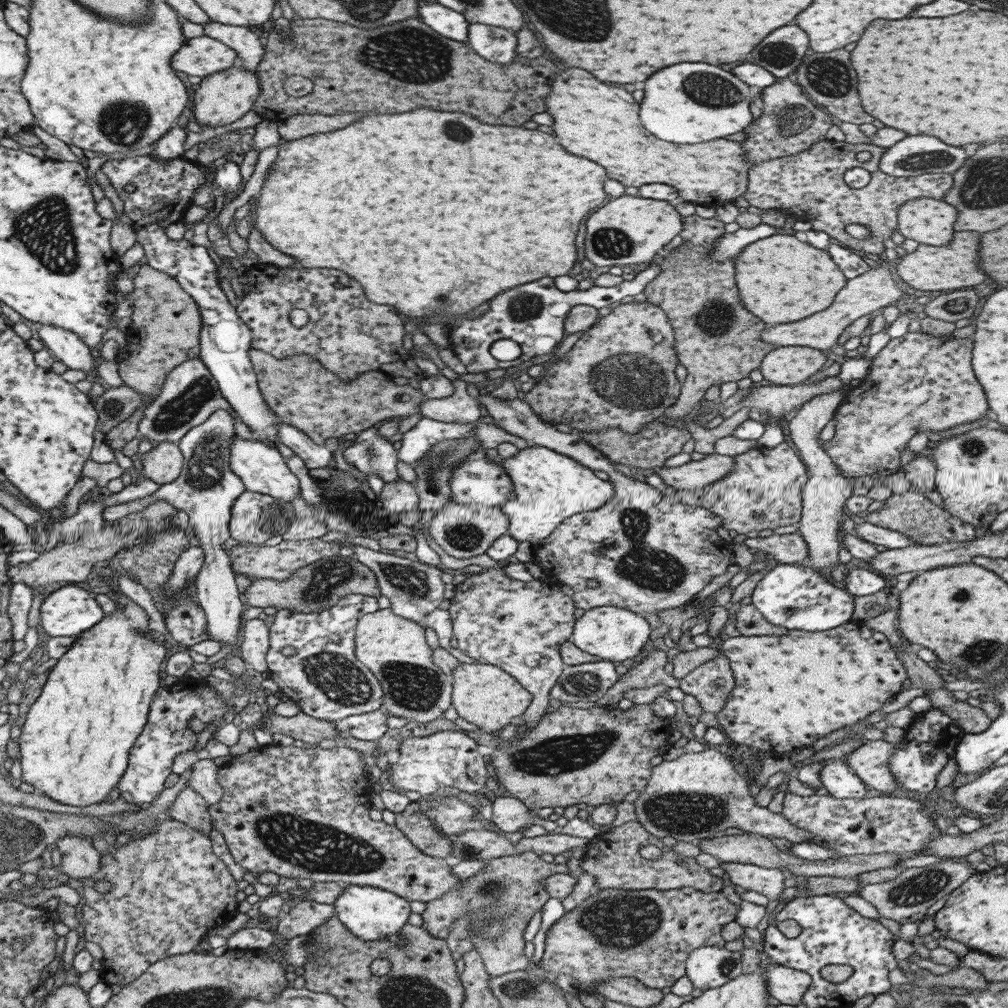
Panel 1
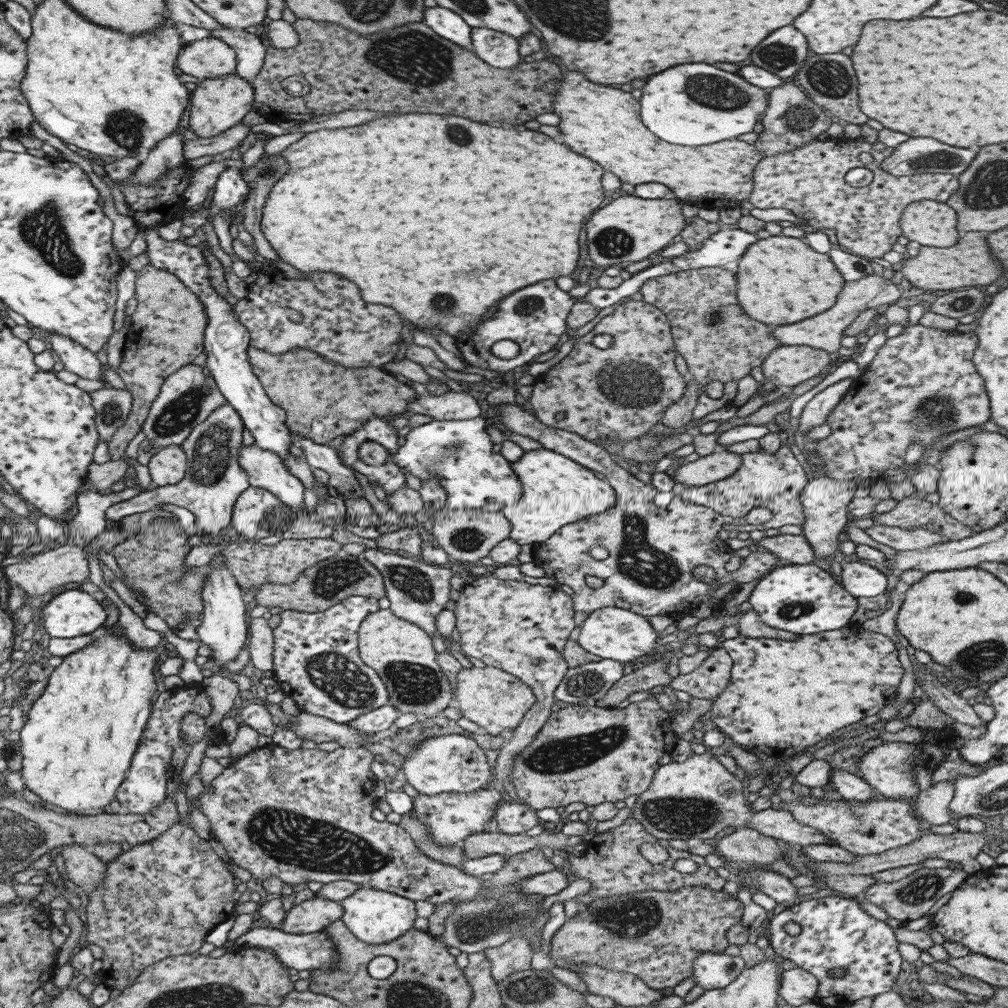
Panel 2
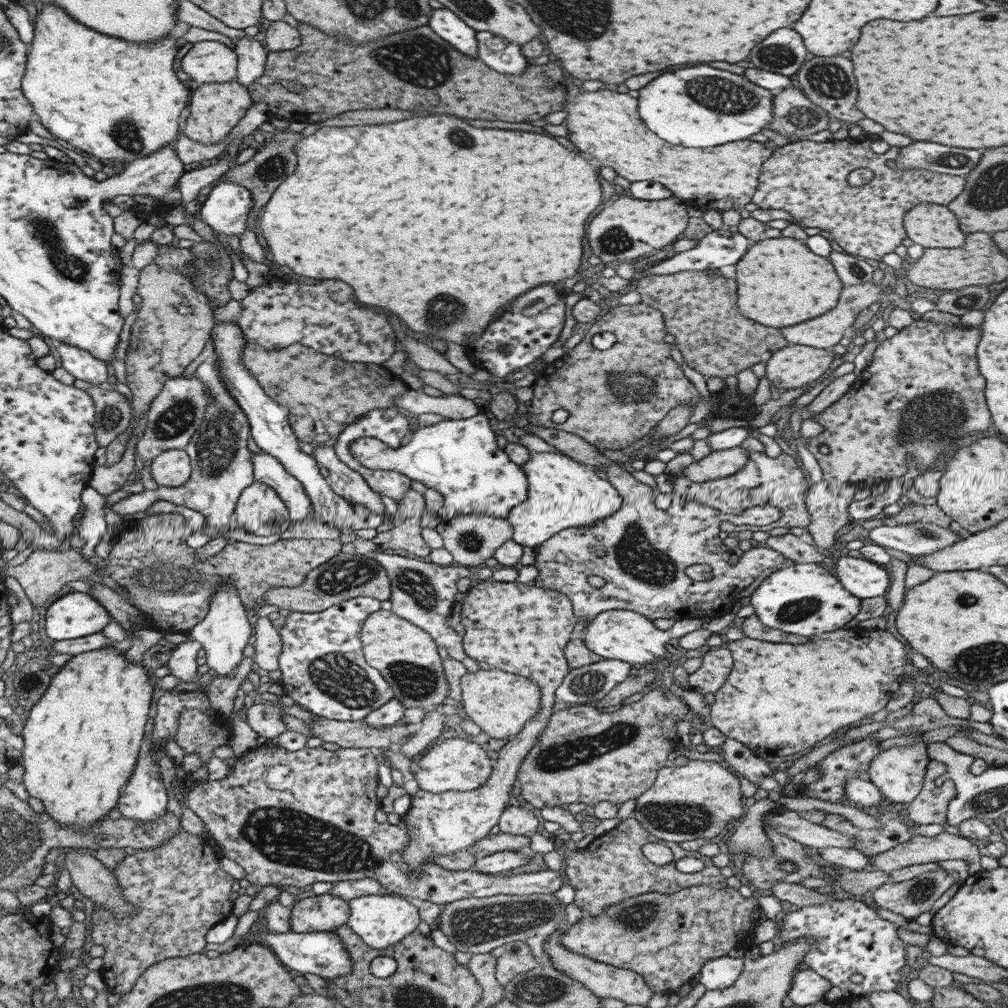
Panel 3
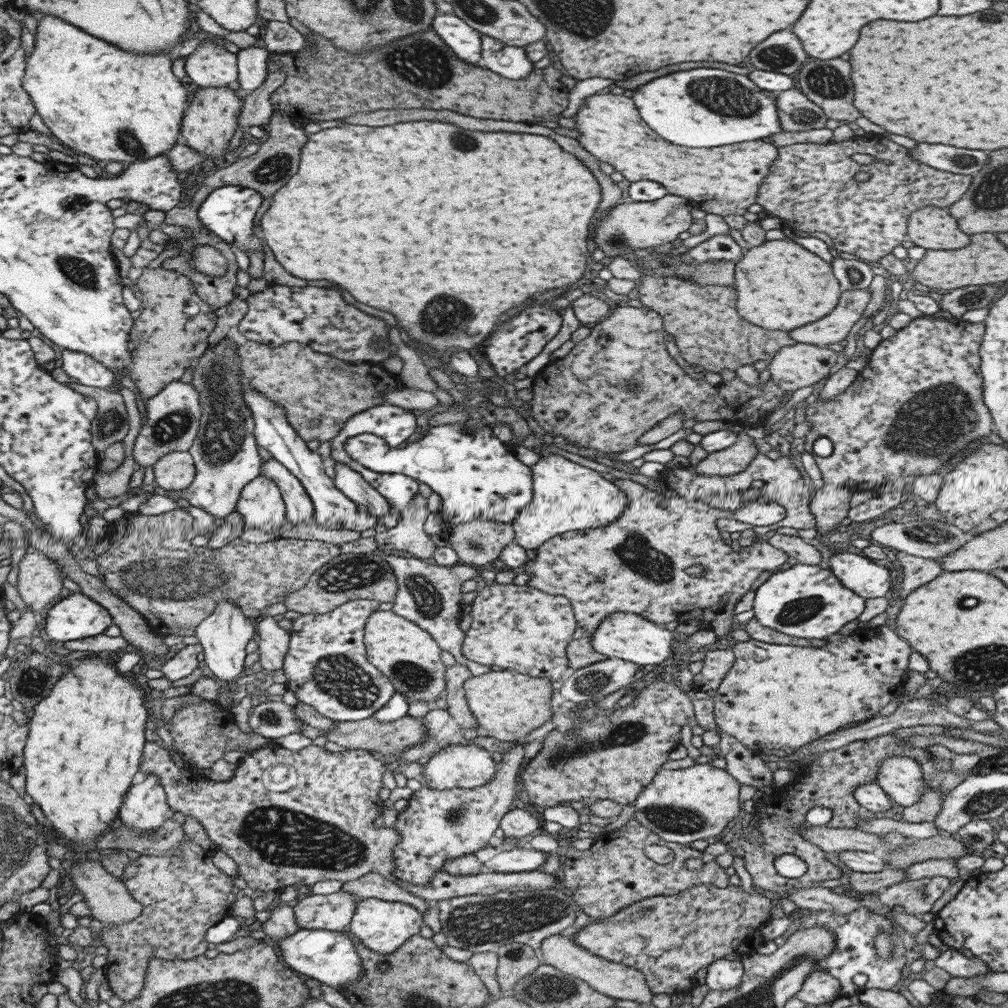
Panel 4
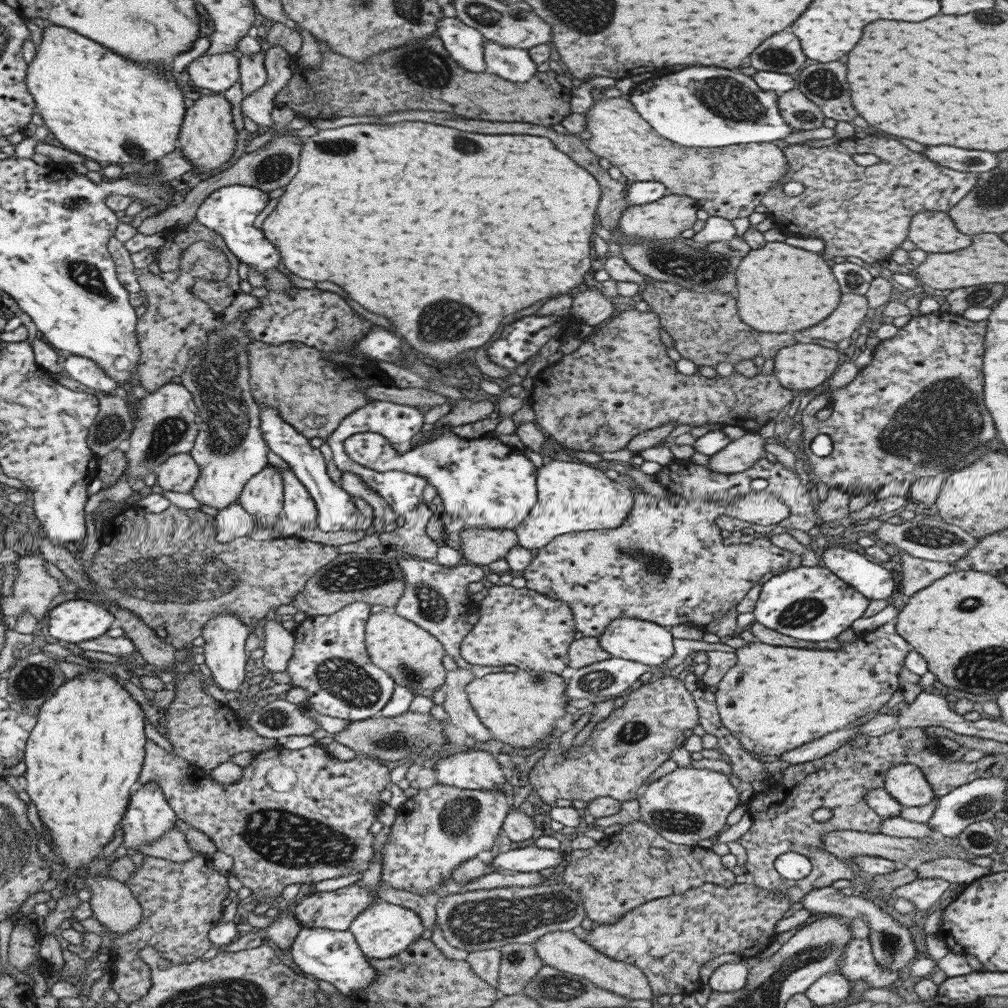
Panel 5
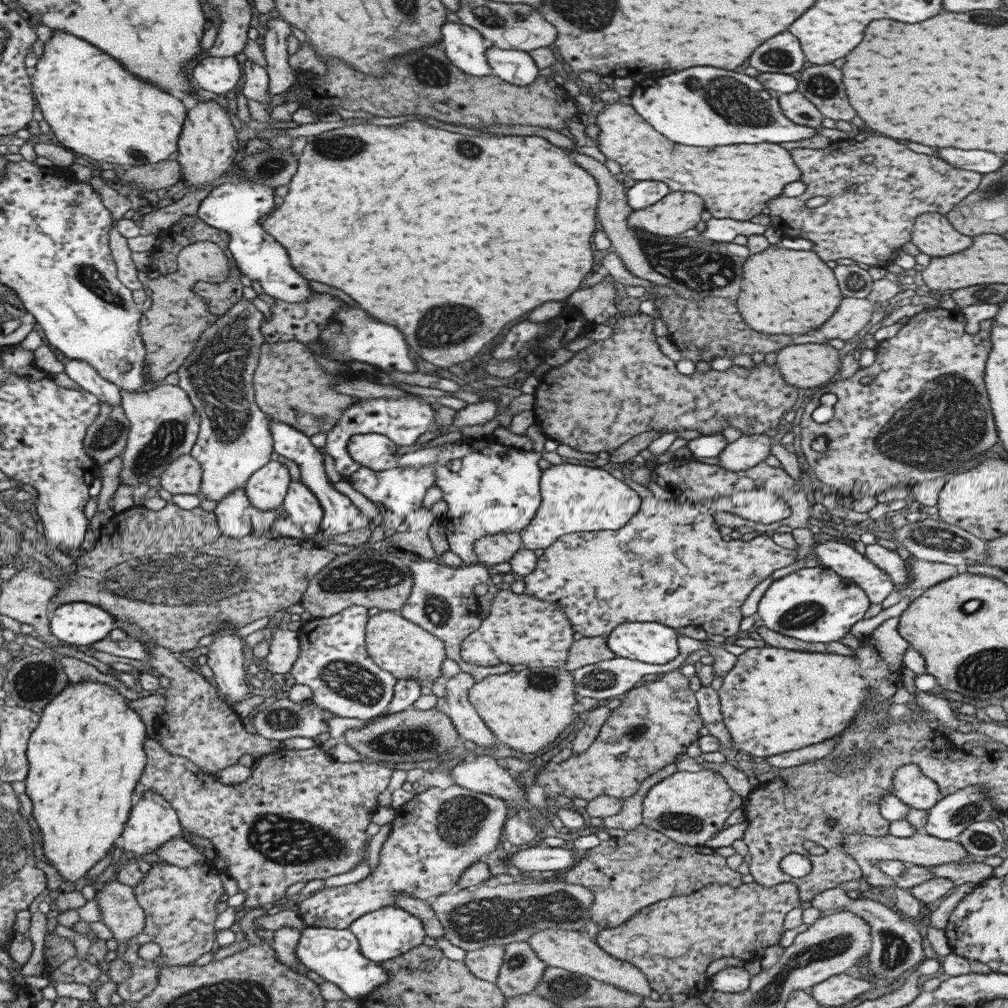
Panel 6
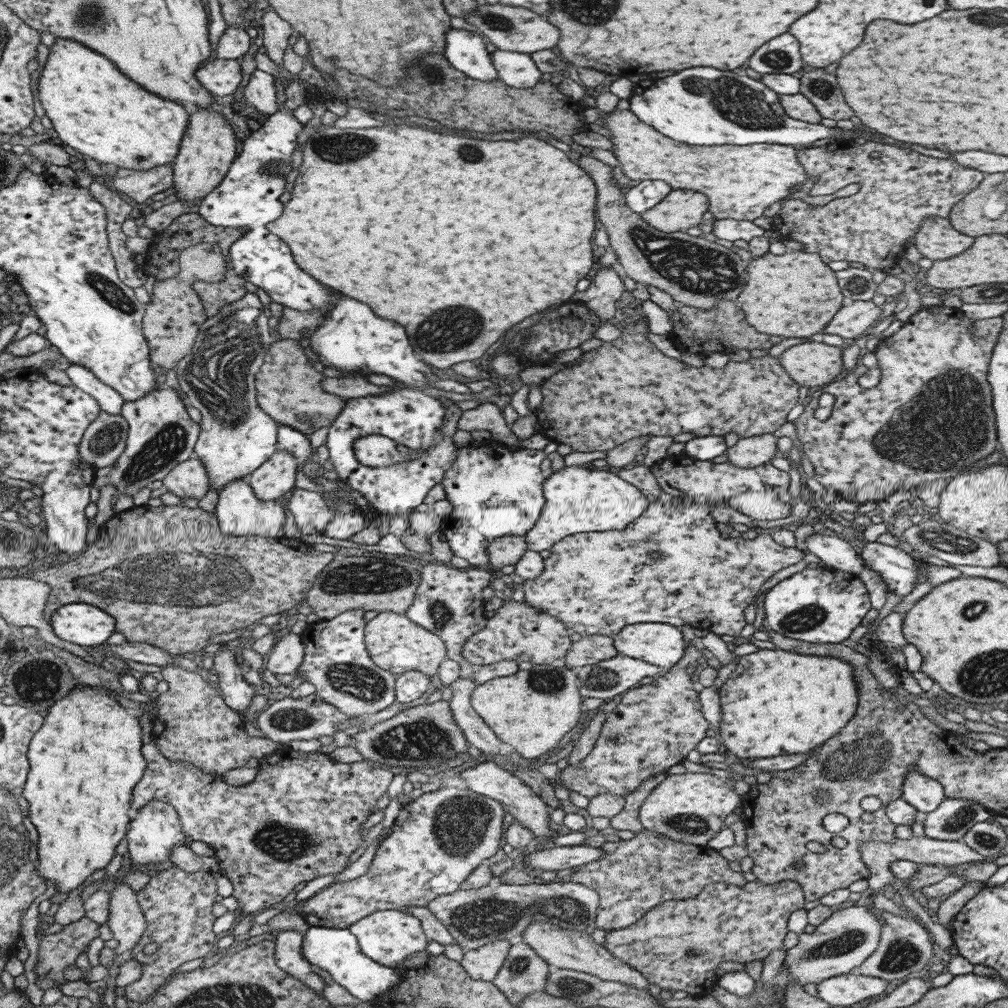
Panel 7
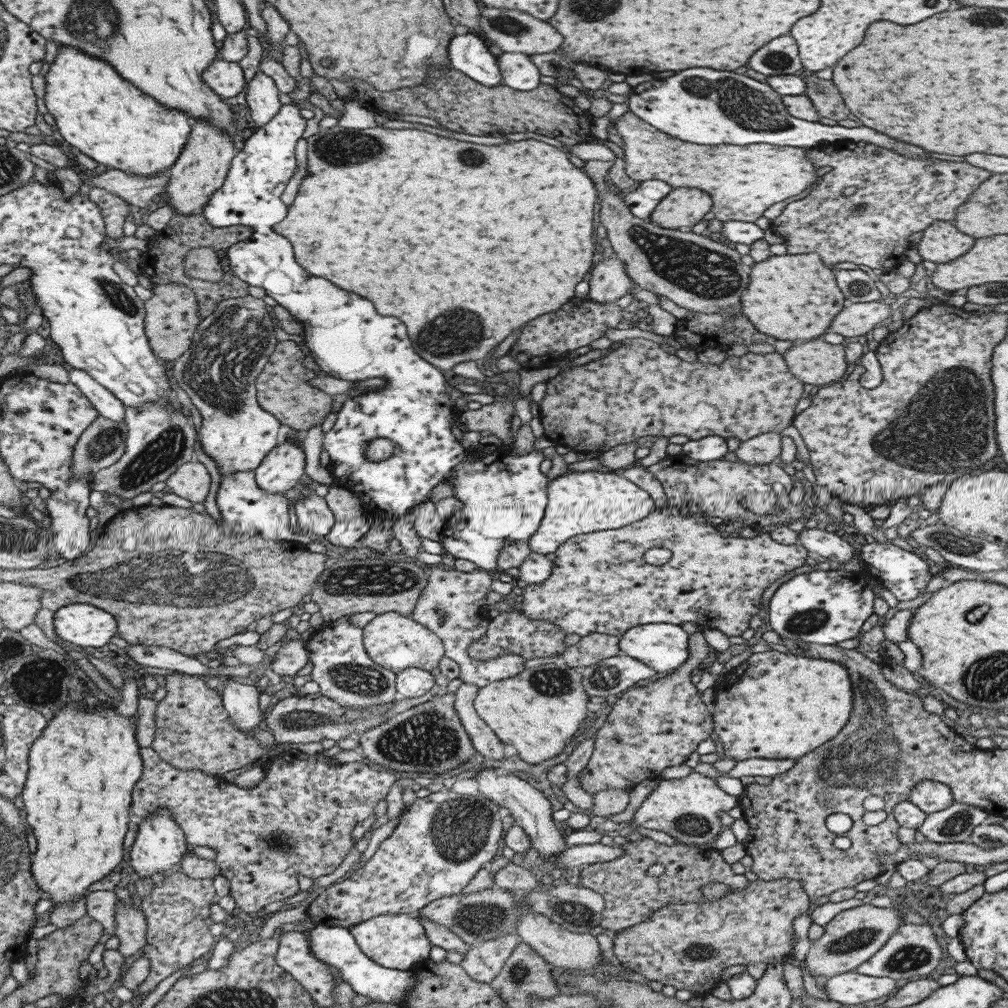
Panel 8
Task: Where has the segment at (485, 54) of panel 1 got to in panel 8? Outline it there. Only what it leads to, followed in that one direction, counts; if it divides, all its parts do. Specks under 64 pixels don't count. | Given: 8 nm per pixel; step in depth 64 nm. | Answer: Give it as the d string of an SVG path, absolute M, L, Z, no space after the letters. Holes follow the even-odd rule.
M502 52L496 57L501 85L515 90L531 90L539 82L540 72L527 55Z

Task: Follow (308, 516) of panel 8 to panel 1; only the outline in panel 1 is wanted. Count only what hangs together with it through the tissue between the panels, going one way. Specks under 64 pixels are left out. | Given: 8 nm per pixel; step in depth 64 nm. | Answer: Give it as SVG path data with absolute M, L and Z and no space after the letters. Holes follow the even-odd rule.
M237 435L230 440L229 446L229 469L231 469L231 473L241 479L244 490L266 494L288 503L298 494L299 482L288 470L286 460L279 455L277 449L268 447L255 438L245 440Z

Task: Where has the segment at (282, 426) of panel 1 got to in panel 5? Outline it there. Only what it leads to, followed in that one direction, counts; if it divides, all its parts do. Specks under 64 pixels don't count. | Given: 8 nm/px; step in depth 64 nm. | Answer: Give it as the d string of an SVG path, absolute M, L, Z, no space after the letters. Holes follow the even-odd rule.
M342 472L339 478L338 486L341 487L350 497L357 496L364 500L372 508L372 516L383 518L387 516L387 522L400 519L395 519L395 514L391 512L389 505L375 492L372 491L367 485L359 480L359 476L351 474L351 472Z

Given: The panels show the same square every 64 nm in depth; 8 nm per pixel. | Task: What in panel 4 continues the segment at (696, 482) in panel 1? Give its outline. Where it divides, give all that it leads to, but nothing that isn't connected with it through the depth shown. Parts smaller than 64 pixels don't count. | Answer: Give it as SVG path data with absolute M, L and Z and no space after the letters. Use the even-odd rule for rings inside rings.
M746 435L739 436L738 442L717 452L710 452L699 464L690 467L697 475L730 476L745 470L759 453L754 439Z

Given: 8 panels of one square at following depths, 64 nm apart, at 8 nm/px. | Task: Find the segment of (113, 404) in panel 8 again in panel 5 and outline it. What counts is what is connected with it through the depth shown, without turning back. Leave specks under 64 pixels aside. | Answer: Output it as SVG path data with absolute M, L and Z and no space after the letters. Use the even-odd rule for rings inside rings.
M66 355L65 362L63 362L63 375L87 388L93 388L96 390L95 392L113 396L111 390L118 384L107 374L103 374L101 368L97 368L91 360L87 360L83 356Z

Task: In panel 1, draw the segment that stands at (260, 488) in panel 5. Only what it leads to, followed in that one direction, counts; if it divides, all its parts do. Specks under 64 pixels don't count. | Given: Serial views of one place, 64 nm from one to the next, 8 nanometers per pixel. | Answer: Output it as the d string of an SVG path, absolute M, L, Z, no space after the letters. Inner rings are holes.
M244 490L230 506L228 533L233 540L239 540L241 543L261 545L271 536L282 534L293 518L294 512L291 503L266 494Z

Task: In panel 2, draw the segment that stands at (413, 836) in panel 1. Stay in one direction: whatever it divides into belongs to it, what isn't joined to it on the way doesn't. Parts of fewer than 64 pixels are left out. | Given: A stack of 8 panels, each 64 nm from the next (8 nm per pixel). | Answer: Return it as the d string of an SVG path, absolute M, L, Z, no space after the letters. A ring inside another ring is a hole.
M413 810L400 816L401 820L399 820L398 826L409 835L414 845L421 850L422 855L437 862L460 868L462 861L465 860L460 846L451 846L451 848L435 846L435 842L427 836L427 830L423 828L423 824L419 820L415 820Z

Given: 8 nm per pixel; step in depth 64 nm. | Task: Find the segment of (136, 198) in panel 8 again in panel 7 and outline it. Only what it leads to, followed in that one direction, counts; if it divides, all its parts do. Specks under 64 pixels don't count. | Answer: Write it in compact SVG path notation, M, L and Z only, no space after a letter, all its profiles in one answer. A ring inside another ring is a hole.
M172 163L154 166L147 170L117 169L111 176L111 188L141 204L156 192L172 186Z

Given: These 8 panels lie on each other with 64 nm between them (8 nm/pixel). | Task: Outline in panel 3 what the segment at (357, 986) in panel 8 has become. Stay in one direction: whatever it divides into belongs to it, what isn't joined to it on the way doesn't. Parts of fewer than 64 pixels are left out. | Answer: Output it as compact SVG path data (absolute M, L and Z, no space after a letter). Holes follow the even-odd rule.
M266 930L253 933L252 936L256 936L258 940L255 943L268 947L286 967L301 973L315 974L324 980L345 976L350 971L350 966L353 965L350 962L349 953L345 951L339 937L332 931L297 933L289 930L275 934Z

